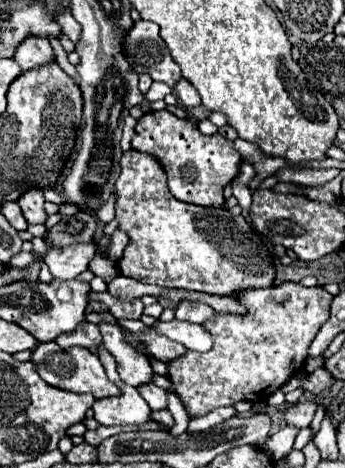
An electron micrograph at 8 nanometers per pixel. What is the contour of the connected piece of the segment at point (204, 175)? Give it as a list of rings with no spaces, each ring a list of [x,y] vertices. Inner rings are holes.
[[[168,110],[146,112],[138,124],[132,138],[132,148],[148,154],[156,154],[160,164],[168,174],[168,186],[174,198],[198,206],[224,206],[224,186],[234,180],[240,168],[240,154],[234,150],[232,140],[212,134],[204,136],[196,122],[178,118]]]

